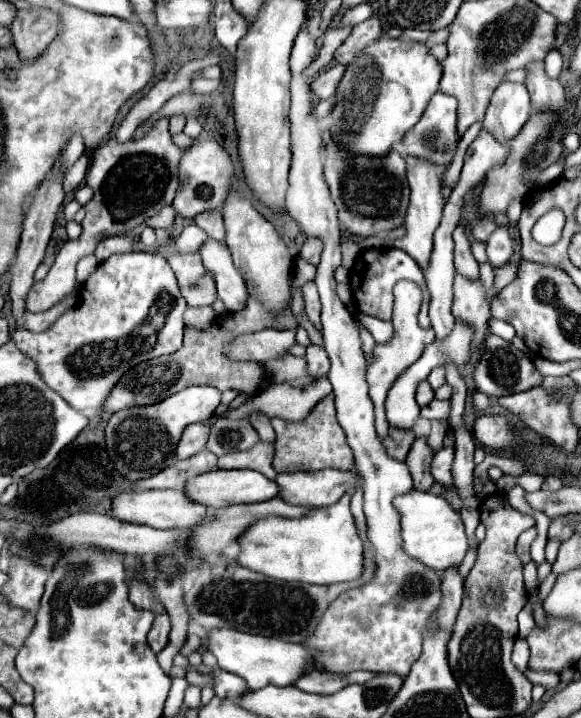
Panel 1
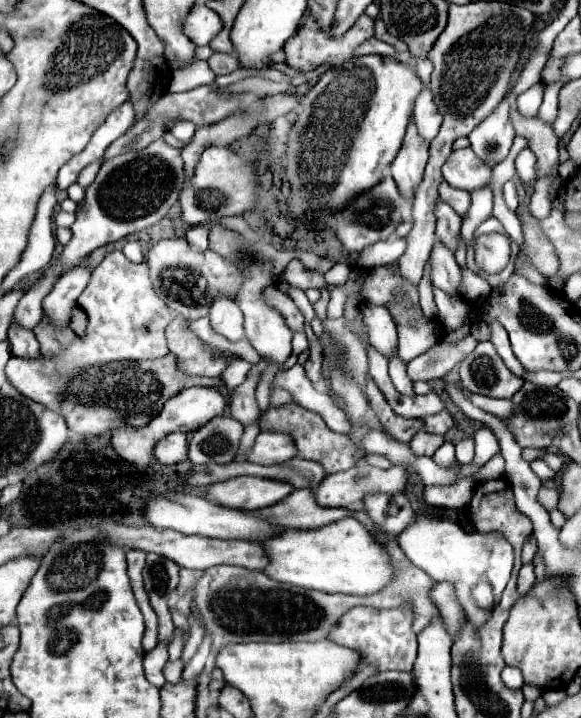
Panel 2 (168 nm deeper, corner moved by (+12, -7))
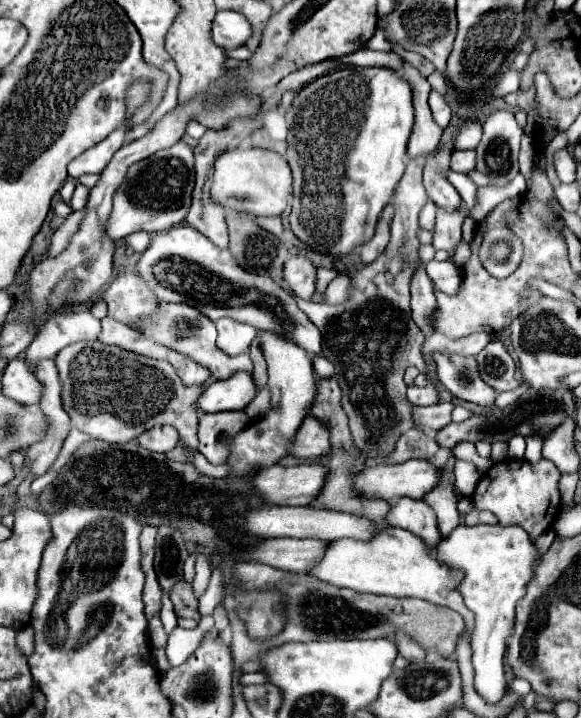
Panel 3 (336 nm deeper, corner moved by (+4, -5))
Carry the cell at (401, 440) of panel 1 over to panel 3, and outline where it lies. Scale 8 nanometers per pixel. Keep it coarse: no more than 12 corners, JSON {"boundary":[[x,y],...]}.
{"boundary":[[452,402],[414,408],[414,422],[440,430],[452,422]]}

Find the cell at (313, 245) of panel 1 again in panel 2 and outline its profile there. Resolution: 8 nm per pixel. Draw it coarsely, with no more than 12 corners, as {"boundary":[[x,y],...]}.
{"boundary":[[288,262],[284,278],[302,290],[328,288],[324,274]]}

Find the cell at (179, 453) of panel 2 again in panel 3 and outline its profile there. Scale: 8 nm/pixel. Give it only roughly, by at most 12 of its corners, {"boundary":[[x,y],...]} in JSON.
{"boundary":[[158,426],[142,432],[138,442],[152,452],[170,452],[176,428]]}

